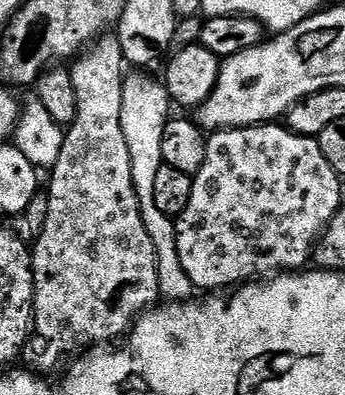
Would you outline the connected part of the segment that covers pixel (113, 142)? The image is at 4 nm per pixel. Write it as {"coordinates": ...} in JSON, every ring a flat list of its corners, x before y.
{"coordinates":[[111,33,96,39,69,67,77,93,77,117,66,128,60,156,49,171,51,191,46,192,49,217,45,217,45,225,34,240,31,252,35,286,33,334,21,356,32,372,44,377,50,376,50,371,57,370,67,358,82,356,88,349,106,344,103,343,106,339,122,340,134,327,135,320,161,299,153,237,149,237,149,229,145,229,137,189,133,185,129,145,121,129,123,67,123,50,118,38]]}

